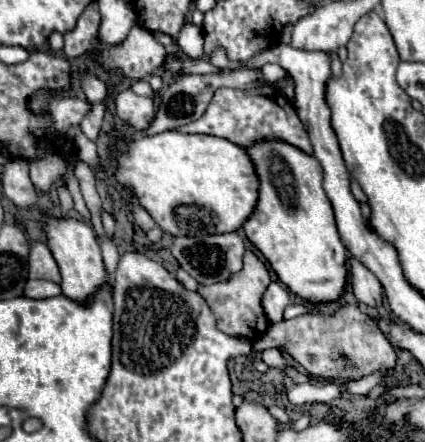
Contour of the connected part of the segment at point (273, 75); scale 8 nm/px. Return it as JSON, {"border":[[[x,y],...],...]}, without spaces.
{"border":[[[266,64],[262,68],[262,74],[267,82],[275,83],[282,79],[286,71],[279,64]]]}

